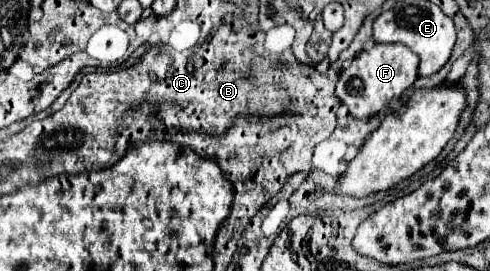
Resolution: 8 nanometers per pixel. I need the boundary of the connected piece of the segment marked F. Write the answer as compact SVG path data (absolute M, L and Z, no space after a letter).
M375 44L359 52L351 64L341 72L337 82L337 98L349 108L349 114L363 120L375 116L399 98L417 80L417 56L403 44Z

